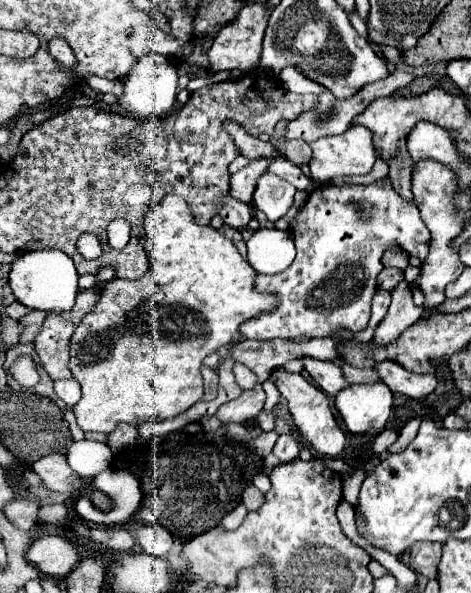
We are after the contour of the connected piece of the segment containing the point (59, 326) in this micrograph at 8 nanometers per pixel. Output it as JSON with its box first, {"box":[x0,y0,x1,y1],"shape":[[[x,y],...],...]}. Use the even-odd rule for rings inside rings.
{"box":[35,288,101,380],"shape":[[[91,288],[91,290],[81,290],[77,294],[77,300],[75,300],[75,306],[67,312],[51,312],[41,328],[41,332],[37,334],[35,338],[35,350],[41,358],[41,368],[53,378],[53,380],[69,380],[73,374],[69,370],[69,340],[71,340],[71,334],[75,332],[75,328],[79,326],[79,322],[83,320],[83,316],[87,312],[91,312],[95,308],[95,304],[99,302],[101,298],[101,290],[99,288]]]}

